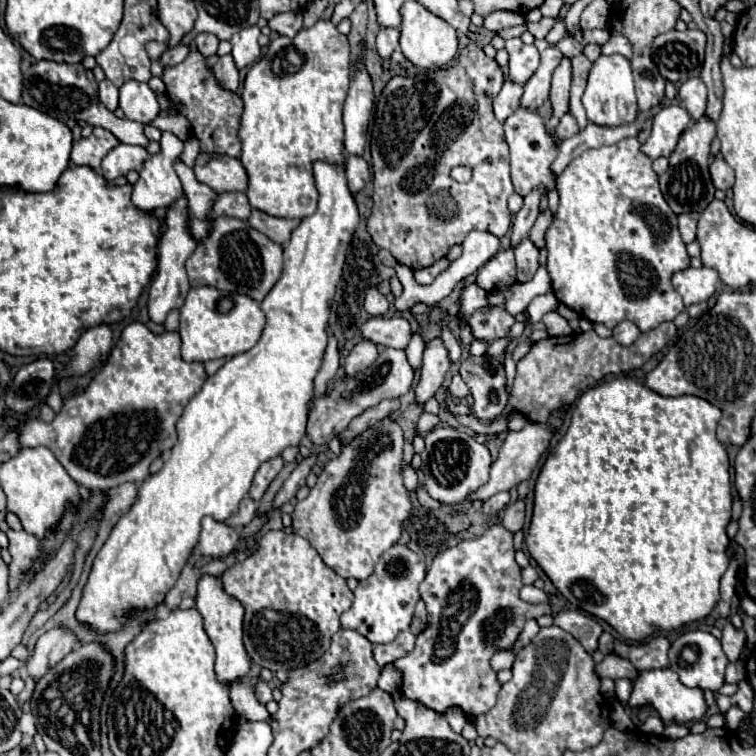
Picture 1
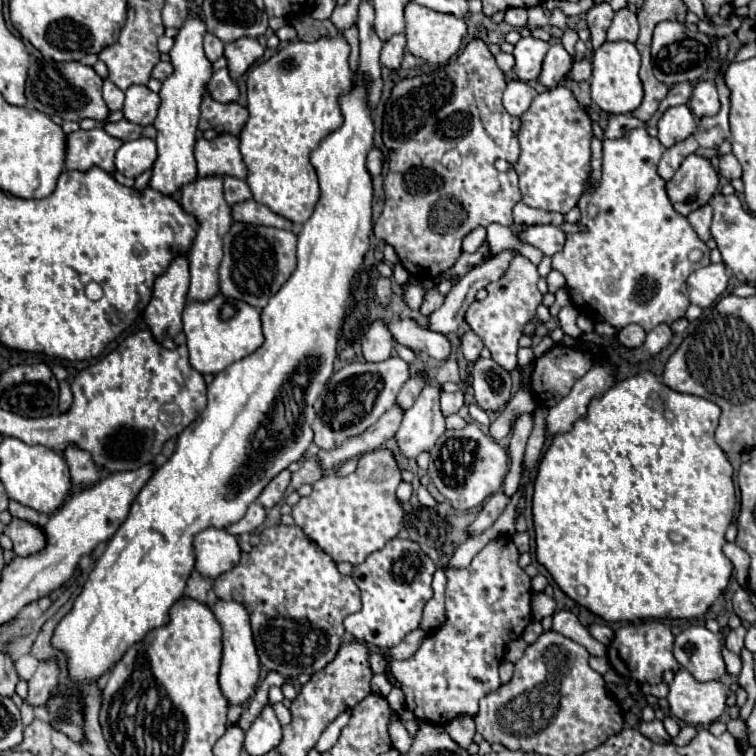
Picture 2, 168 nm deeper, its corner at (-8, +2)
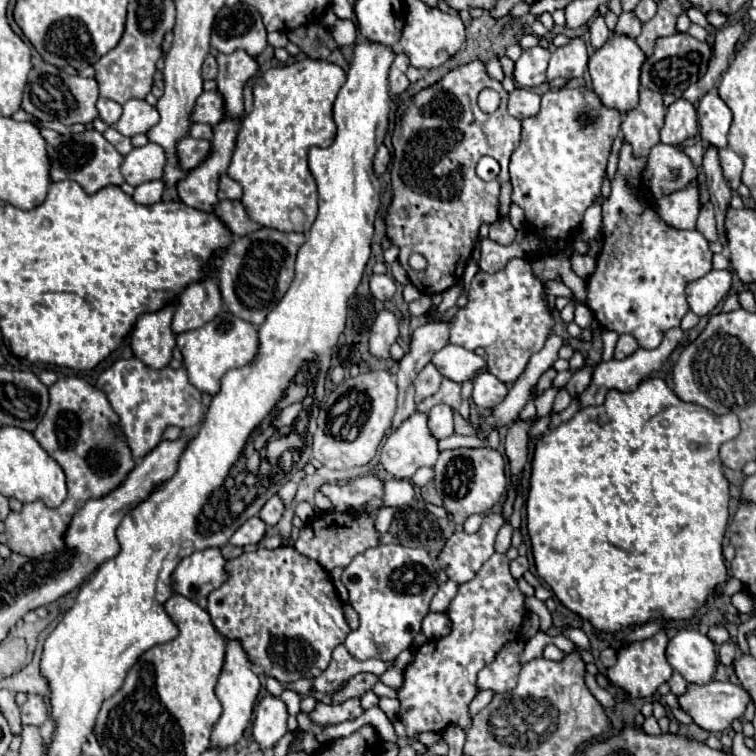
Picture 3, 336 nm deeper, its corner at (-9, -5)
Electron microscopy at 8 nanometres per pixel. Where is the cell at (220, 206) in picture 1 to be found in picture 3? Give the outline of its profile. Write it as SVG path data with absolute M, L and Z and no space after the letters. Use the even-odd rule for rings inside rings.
M226 174L220 176L220 182L218 182L218 198L224 200L240 200L242 198L242 186L238 182L234 182L232 178L228 178Z

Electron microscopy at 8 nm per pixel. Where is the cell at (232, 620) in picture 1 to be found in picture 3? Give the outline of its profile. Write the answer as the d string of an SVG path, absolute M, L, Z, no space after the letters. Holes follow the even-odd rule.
M228 640L226 660L224 660L222 674L220 674L218 684L216 684L216 696L218 696L218 700L222 704L222 716L212 728L210 748L224 750L228 746L234 746L242 738L246 726L252 720L254 702L258 698L258 692L260 692L260 680L252 672L252 664L250 664L250 660L246 660L246 652L242 652L242 648L238 648L238 644L234 644L234 640Z

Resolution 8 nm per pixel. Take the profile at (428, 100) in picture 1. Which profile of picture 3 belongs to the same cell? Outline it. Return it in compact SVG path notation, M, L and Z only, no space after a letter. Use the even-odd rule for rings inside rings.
M474 60L470 64L464 64L464 66L448 72L440 82L418 92L414 98L410 98L408 102L404 102L398 108L398 120L396 120L394 134L392 134L394 200L388 208L388 220L386 220L388 230L386 232L388 232L390 240L394 242L394 246L400 248L398 260L404 266L404 270L408 272L410 282L422 294L434 296L434 294L446 292L450 286L454 286L462 278L466 262L472 256L474 242L478 238L478 228L482 224L492 224L500 216L498 214L500 212L500 200L498 200L500 184L508 182L508 162L520 140L520 122L508 114L506 100L508 100L508 92L502 88L502 84L498 80L492 80L486 74L486 66L482 62ZM482 88L492 88L502 98L498 110L492 114L484 114L474 106L476 96ZM482 156L492 156L494 160L498 160L498 164L502 168L498 178L492 182L484 182L476 176L474 166ZM414 252L422 254L428 262L428 266L422 272L412 270L408 264L408 258Z

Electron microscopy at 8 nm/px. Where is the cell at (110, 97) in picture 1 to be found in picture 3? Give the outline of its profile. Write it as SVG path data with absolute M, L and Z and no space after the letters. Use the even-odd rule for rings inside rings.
M100 98L96 102L96 108L98 108L100 120L104 120L108 126L112 126L114 122L118 122L118 118L122 114L122 106L116 104L114 100L106 100L106 98Z

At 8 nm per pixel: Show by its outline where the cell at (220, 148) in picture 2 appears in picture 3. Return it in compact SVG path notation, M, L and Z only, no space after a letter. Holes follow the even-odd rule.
M184 136L176 142L178 164L184 170L198 166L208 154L210 154L210 142L208 140L196 140L192 136Z

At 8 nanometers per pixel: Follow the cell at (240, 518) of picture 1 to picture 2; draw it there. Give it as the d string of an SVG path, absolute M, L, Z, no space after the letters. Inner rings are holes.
M251 503L245 517L233 525L227 527L229 533L233 535L245 535L245 533L253 533L255 529L261 527L261 523L265 521L265 509L261 503Z

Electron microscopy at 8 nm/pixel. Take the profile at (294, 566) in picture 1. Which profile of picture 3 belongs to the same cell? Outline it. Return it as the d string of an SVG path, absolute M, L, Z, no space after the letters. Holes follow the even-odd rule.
M280 546L274 550L258 548L256 552L244 552L238 558L226 562L226 572L228 580L208 594L208 614L214 628L226 640L238 640L250 662L262 668L266 676L272 676L282 684L296 682L300 678L312 680L320 676L330 664L332 650L350 634L342 602L328 572L316 560L298 554L292 546Z

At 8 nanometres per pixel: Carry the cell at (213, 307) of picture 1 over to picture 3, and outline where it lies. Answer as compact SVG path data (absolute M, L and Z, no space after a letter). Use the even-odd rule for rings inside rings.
M222 312L212 322L204 324L202 328L182 332L176 338L176 346L180 348L184 356L182 364L188 372L190 384L202 394L216 396L220 390L220 380L230 368L240 368L248 364L250 360L254 360L258 350L258 332L252 324L246 324L246 320L230 312Z

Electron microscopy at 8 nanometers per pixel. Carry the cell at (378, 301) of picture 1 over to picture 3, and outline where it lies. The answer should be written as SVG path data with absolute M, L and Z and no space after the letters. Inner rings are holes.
M372 274L370 276L370 292L378 300L390 300L396 292L394 278L388 274Z

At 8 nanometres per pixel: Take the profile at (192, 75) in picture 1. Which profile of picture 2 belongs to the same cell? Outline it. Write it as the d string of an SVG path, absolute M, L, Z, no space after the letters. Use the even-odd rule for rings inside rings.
M209 91L203 95L203 103L201 103L201 121L199 121L199 129L215 129L217 135L229 133L233 137L239 137L241 129L245 127L249 119L249 113L243 105L239 105L237 101L233 103L219 103L215 101Z

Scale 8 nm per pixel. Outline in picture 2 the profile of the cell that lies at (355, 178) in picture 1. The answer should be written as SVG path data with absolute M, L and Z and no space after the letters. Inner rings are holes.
M373 147L367 155L367 171L371 177L377 177L381 175L381 169L383 169L383 153Z

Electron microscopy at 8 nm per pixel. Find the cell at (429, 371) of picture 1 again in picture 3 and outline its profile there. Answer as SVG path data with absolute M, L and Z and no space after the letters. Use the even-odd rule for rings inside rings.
M414 412L408 420L404 420L404 422L402 422L390 436L386 436L386 440L382 442L380 464L382 464L384 470L390 472L394 478L398 478L398 480L410 480L418 468L422 468L422 466L434 466L436 460L438 460L438 456L440 456L440 452L438 452L438 442L434 440L434 436L430 436L426 414Z

